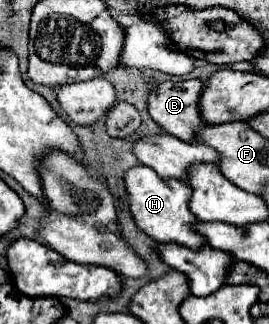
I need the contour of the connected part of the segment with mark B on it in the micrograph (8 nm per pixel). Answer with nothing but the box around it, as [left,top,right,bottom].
[147,80,205,140]

